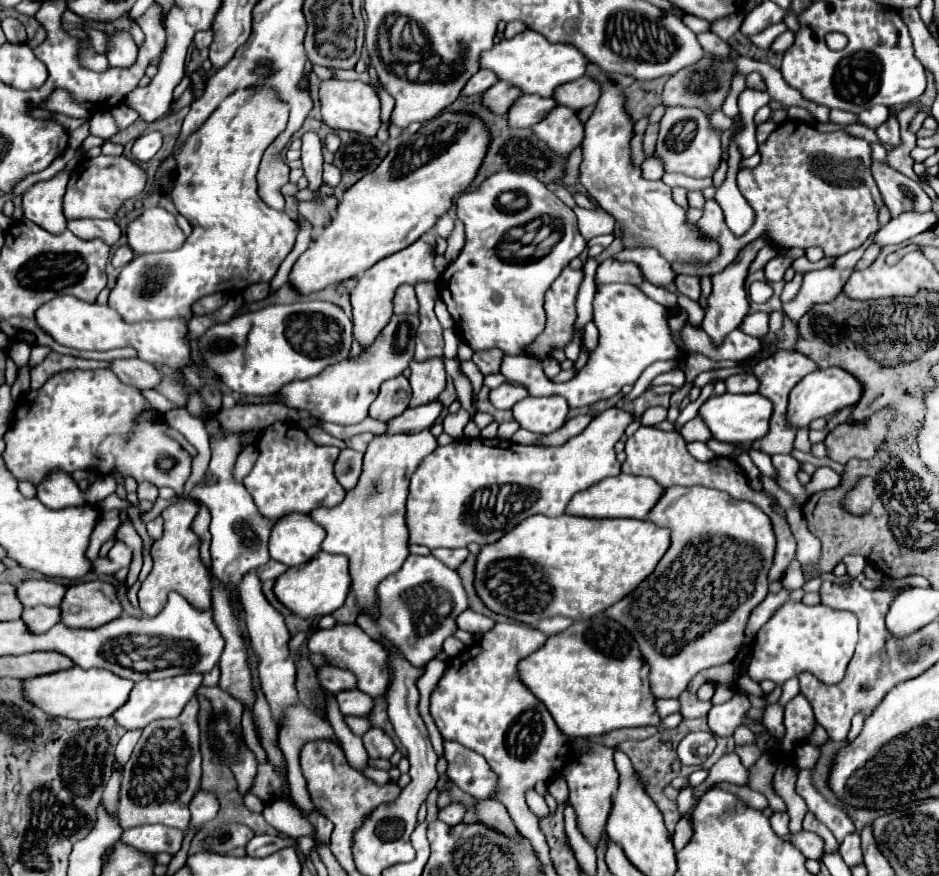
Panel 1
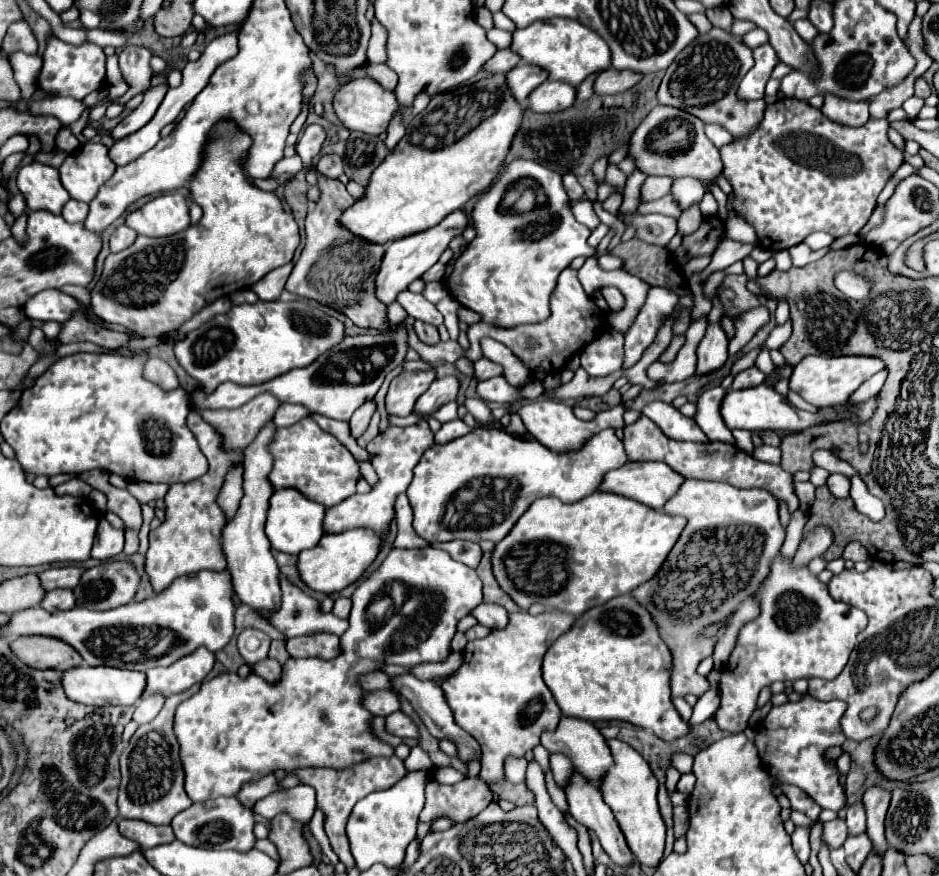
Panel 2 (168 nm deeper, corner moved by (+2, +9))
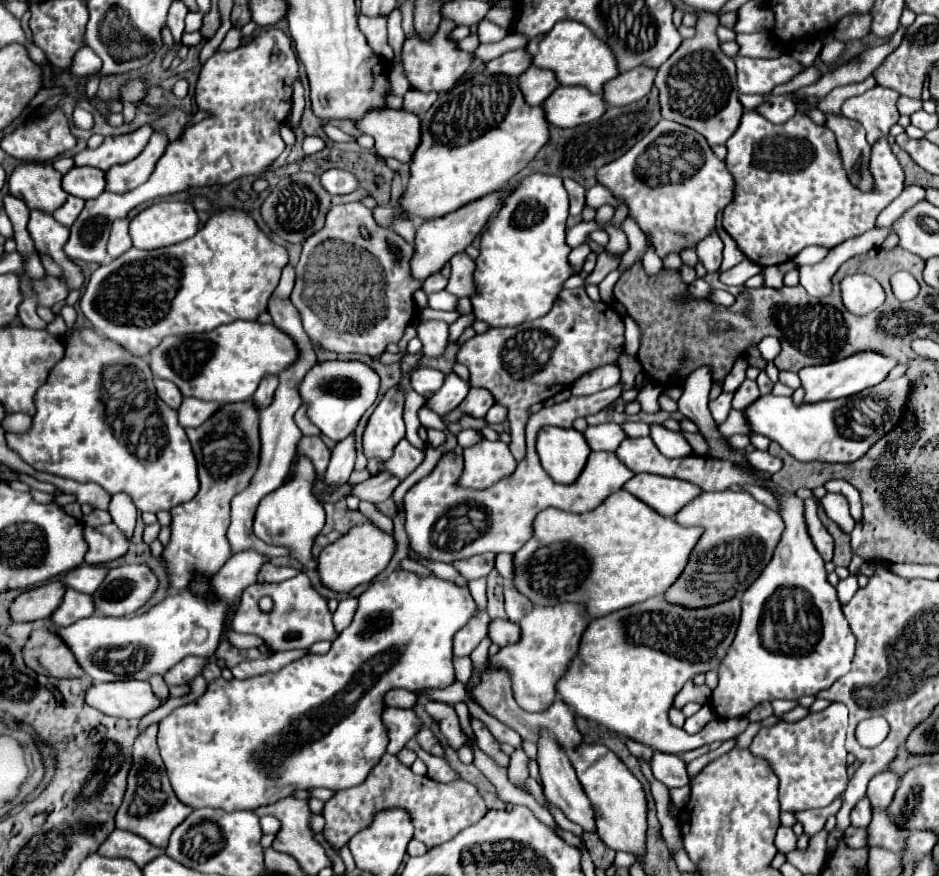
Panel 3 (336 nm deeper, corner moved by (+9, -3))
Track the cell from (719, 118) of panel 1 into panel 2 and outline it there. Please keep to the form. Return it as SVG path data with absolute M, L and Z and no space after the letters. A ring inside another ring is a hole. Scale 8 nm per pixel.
M704 124L704 132L716 148L722 148L732 142L732 134L726 128L720 128L720 124Z

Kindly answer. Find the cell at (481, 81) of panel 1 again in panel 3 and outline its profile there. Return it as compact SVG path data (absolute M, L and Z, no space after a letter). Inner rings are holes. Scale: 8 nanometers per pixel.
M513 50L513 52L505 52L503 56L487 62L485 66L487 66L487 72L491 74L501 72L507 76L521 76L531 66L531 60L529 56L525 56L525 50Z

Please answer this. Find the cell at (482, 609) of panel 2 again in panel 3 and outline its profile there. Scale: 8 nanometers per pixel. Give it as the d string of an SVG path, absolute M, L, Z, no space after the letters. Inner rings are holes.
M493 620L489 624L489 638L499 644L499 646L509 646L511 644L511 636L513 642L517 642L517 638L521 638L521 628L519 624L511 624L511 620Z

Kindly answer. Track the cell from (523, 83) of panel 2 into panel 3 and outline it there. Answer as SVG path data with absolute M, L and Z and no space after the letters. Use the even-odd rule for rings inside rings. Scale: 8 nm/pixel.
M529 68L521 74L519 78L519 86L525 94L525 100L531 104L531 106L539 106L543 104L551 92L559 86L557 84L557 78L553 76L553 72L549 70L543 70L543 68Z

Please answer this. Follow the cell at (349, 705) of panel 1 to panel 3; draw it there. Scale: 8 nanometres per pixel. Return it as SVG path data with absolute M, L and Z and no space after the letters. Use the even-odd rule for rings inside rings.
M385 708L383 712L383 724L389 730L389 754L397 754L405 748L405 744L415 738L415 734L421 730L423 722L413 710L403 708Z

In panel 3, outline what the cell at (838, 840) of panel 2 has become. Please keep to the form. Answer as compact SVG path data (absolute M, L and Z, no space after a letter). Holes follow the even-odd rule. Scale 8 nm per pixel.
M849 826L845 830L845 842L851 848L865 848L867 846L867 828L853 828L853 826Z

